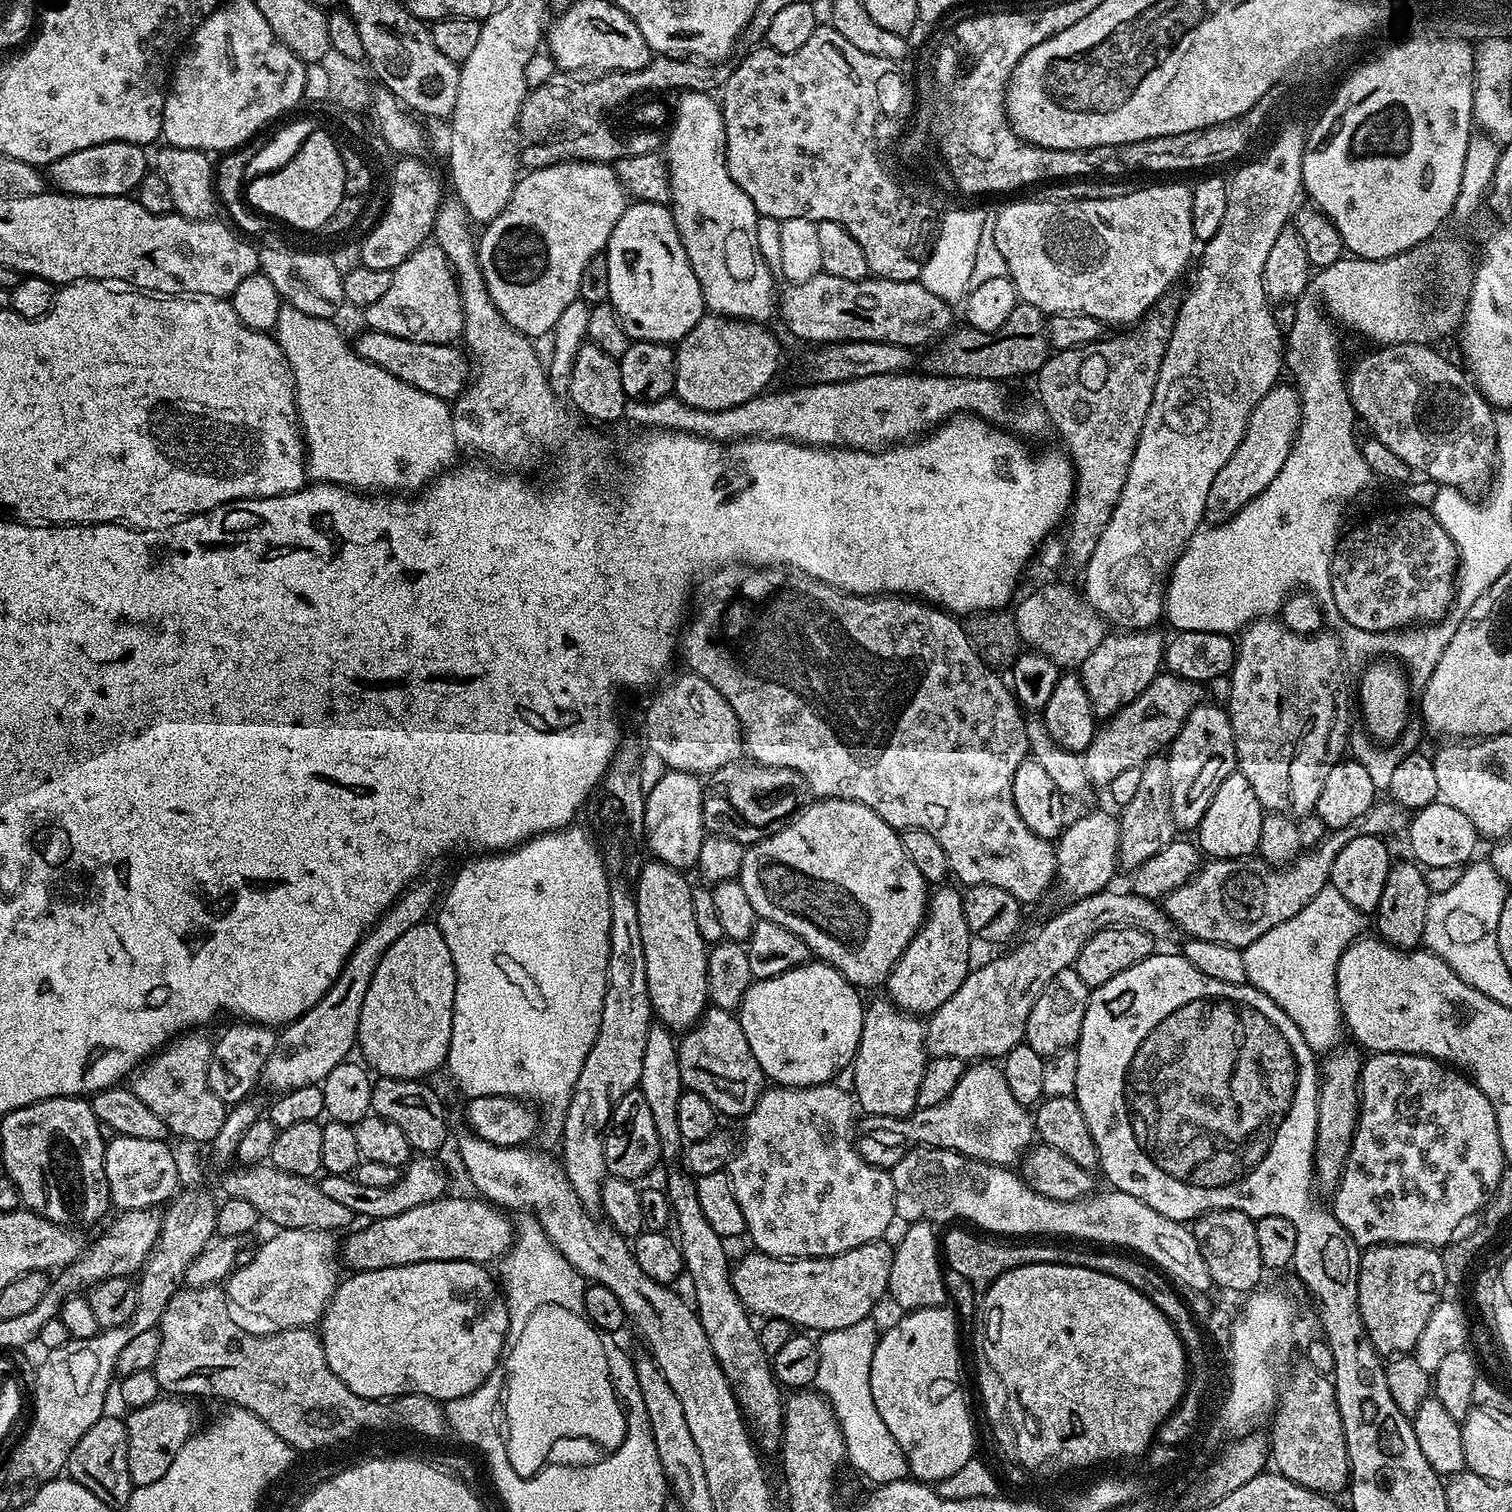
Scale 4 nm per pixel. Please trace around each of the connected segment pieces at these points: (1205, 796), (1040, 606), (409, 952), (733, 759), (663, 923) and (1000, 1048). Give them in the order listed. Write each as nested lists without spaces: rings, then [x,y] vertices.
[[[1201,702],[1186,718],[1182,730],[1172,739],[1166,752],[1168,769],[1170,770],[1170,814],[1177,829],[1195,830],[1202,822],[1202,814],[1210,806],[1218,786],[1222,786],[1224,779],[1232,772],[1237,771],[1236,747],[1234,746],[1234,730],[1230,726],[1230,718],[1223,707],[1216,704]]]
[[[1048,584],[1032,592],[1014,608],[1021,645],[1040,652],[1062,670],[1079,670],[1082,662],[1098,647],[1106,635],[1106,622],[1079,591],[1064,584]]]
[[[425,922],[418,926],[410,926],[398,942],[382,954],[382,962],[378,962],[378,970],[374,970],[374,978],[370,978],[370,990],[366,990],[366,998],[362,1001],[362,1018],[358,1018],[358,1034],[356,1042],[358,1052],[361,1052],[363,1063],[367,1065],[373,1073],[380,1076],[389,1076],[399,1080],[420,1080],[428,1078],[435,1068],[443,1069],[445,1067],[448,1051],[450,1050],[450,1034],[452,1033],[452,1015],[454,1014],[454,990],[456,989],[456,971],[454,970],[454,958],[450,958],[450,946],[446,946],[446,938],[442,938],[440,928],[434,922]]]
[[[691,670],[685,673],[665,688],[655,689],[656,697],[644,712],[646,748],[657,753],[668,770],[694,772],[704,778],[722,766],[737,763],[745,751],[744,742],[738,718],[734,710],[730,710],[730,702],[726,702],[706,678]]]
[[[655,858],[641,863],[634,891],[638,906],[638,927],[642,929],[642,950],[646,982],[655,1019],[673,1030],[687,1030],[709,1007],[706,962],[709,945],[698,934],[694,922],[693,885],[683,871]]]
[[[1131,890],[1112,891],[1095,892],[1080,900],[1072,900],[1069,908],[1064,908],[1057,916],[1050,917],[1025,944],[1017,943],[1015,945],[1017,948],[1013,952],[1008,952],[1005,956],[982,965],[981,968],[973,967],[968,973],[966,982],[958,986],[957,992],[951,998],[946,998],[946,1002],[942,1002],[942,1006],[938,1006],[938,1010],[927,1017],[924,1033],[927,1055],[929,1057],[953,1056],[962,1058],[965,1062],[1002,1058],[1015,1044],[1024,1040],[1026,1022],[1030,1018],[1030,1010],[1034,1010],[1034,1002],[1038,1002],[1038,994],[1046,990],[1054,974],[1075,965],[1078,954],[1082,954],[1082,946],[1086,946],[1086,942],[1094,938],[1094,934],[1107,928],[1137,928],[1150,934],[1153,941],[1160,942],[1163,936],[1174,932],[1172,919],[1157,901],[1135,896]]]

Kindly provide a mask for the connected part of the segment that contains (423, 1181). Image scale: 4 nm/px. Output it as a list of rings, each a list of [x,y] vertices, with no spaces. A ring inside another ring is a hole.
[[[432,1154],[417,1155],[404,1165],[400,1179],[385,1188],[362,1186],[362,1182],[358,1182],[351,1175],[325,1175],[324,1180],[319,1181],[319,1186],[332,1201],[348,1207],[353,1217],[368,1216],[364,1218],[369,1221],[394,1218],[394,1214],[402,1214],[405,1210],[414,1210],[414,1206],[422,1206],[426,1202],[439,1200],[449,1191],[448,1172],[436,1159],[437,1157]]]

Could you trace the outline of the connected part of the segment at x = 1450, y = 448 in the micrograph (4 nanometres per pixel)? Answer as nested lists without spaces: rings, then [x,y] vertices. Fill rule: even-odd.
[[[1393,344],[1391,346],[1379,347],[1376,351],[1364,355],[1352,368],[1346,376],[1346,387],[1348,396],[1351,398],[1352,408],[1357,412],[1357,417],[1372,430],[1371,435],[1384,446],[1389,447],[1394,454],[1398,455],[1406,462],[1413,473],[1429,476],[1432,480],[1437,480],[1437,485],[1447,486],[1450,488],[1459,488],[1461,490],[1469,490],[1475,484],[1487,485],[1494,476],[1494,465],[1496,458],[1496,439],[1494,438],[1494,418],[1496,412],[1493,405],[1489,404],[1480,392],[1479,387],[1475,383],[1464,377],[1464,372],[1456,364],[1451,364],[1446,357],[1440,352],[1435,352],[1436,348],[1427,344]]]

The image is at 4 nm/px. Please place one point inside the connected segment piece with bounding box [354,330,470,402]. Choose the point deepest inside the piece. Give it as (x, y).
(440, 369)

